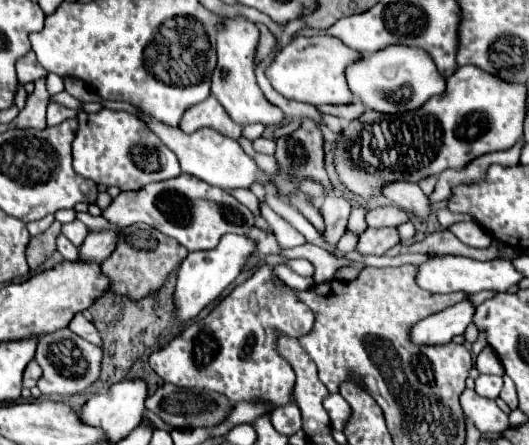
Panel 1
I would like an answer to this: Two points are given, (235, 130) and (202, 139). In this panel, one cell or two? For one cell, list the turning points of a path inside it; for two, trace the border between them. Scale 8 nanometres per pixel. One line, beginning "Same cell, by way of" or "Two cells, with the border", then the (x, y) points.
Two cells, with the border (179, 127), (187, 134), (195, 133), (198, 129), (203, 128), (215, 129), (218, 133), (222, 133), (222, 135), (230, 139), (238, 140)

